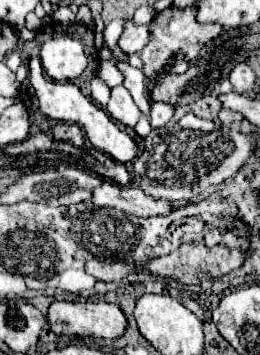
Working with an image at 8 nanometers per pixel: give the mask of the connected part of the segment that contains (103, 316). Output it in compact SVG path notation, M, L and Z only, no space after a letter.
M53 301L47 321L57 335L85 335L117 339L127 327L127 319L119 305L113 303L73 303Z

